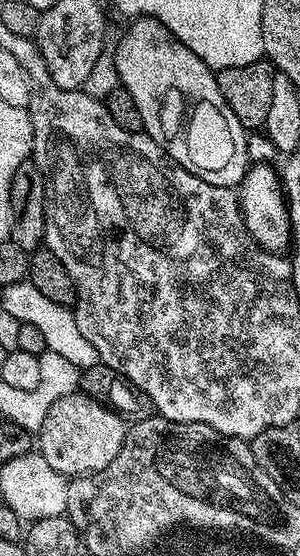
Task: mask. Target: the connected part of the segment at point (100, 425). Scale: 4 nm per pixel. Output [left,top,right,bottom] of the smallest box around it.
[35,390,127,478]

